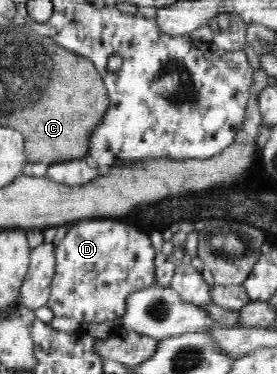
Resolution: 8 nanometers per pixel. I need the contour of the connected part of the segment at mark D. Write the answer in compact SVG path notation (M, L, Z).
M92 218L86 220L77 220L71 223L64 238L58 245L55 246L55 274L51 283L51 291L48 299L47 306L52 309L54 317L72 317L74 321L81 324L84 323L102 323L112 319L118 319L126 313L126 297L134 291L146 289L152 285L156 285L154 279L154 247L150 242L150 236L138 228L120 222L118 219L99 219Z

